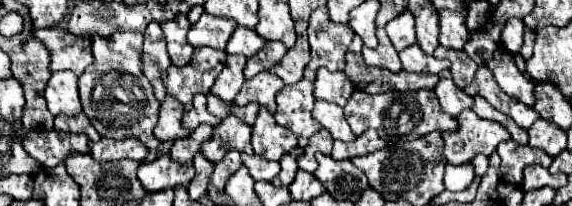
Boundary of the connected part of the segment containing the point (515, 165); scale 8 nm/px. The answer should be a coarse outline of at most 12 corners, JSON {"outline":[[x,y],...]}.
{"outline":[[502,141],[500,179],[522,183],[524,167],[552,161],[542,149]]}

